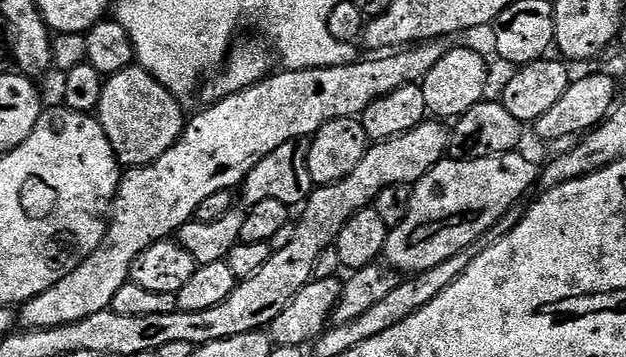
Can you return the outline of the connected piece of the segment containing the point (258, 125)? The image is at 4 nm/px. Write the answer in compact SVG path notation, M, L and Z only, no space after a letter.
M446 39L429 40L414 46L404 47L402 50L392 51L390 54L379 54L376 60L366 60L360 58L354 64L342 64L341 66L333 66L332 68L306 68L300 72L290 70L279 70L267 77L259 84L249 86L245 90L241 90L237 94L233 94L229 98L219 100L216 104L208 104L195 117L186 121L183 132L179 135L179 141L174 144L169 151L161 154L161 158L157 158L151 164L142 164L139 168L127 168L122 173L119 181L119 188L115 191L115 202L109 209L109 223L107 225L107 233L105 238L99 243L99 249L93 254L89 254L89 258L85 258L78 266L75 267L69 274L65 274L65 278L61 278L61 282L51 284L49 290L45 290L40 296L35 296L28 300L21 308L21 324L24 329L29 328L52 328L53 326L63 326L69 322L80 321L81 318L87 318L89 314L97 314L98 312L108 311L113 302L113 294L117 294L117 290L121 290L121 286L125 286L131 279L131 267L137 258L137 254L141 254L141 250L145 250L149 246L153 246L157 242L174 237L178 233L181 226L185 226L190 220L195 219L195 212L201 206L201 202L205 202L205 198L209 198L212 194L235 190L242 185L243 180L249 174L249 170L253 170L253 166L257 166L257 162L261 162L261 158L265 158L265 154L273 154L273 150L277 150L277 146L285 146L285 142L290 140L302 140L304 138L314 137L317 130L321 130L321 126L325 126L325 122L333 122L337 118L356 118L362 117L363 111L373 102L377 102L377 98L381 98L385 94L389 94L393 90L397 90L406 84L419 84L425 78L425 74L429 74L429 70L433 70L433 66L437 66L437 62L441 62L441 58L445 58L445 54L449 50L449 44L446 44Z

